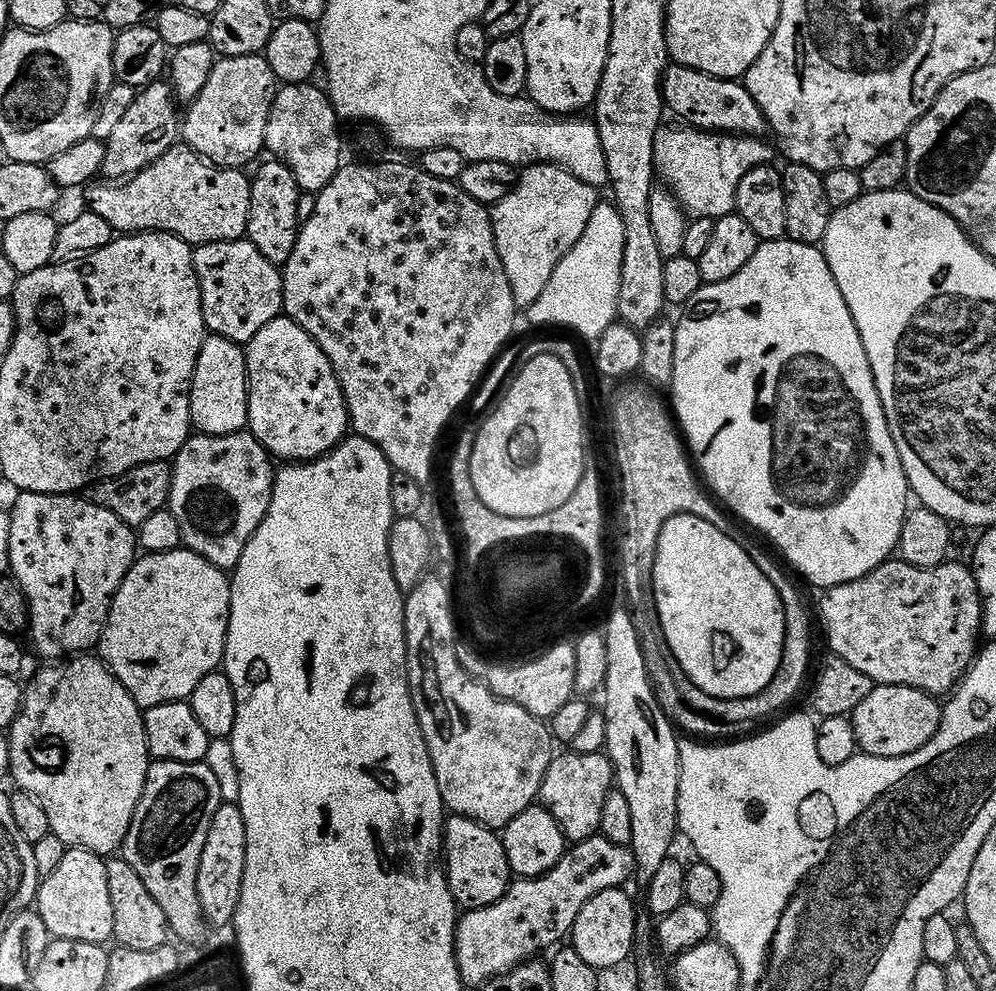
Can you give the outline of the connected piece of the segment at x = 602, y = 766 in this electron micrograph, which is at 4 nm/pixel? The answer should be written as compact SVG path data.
M572 750L564 751L566 753L560 755L553 764L551 761L551 763L545 767L543 777L538 785L538 796L539 799L542 798L545 800L541 801L547 805L549 814L560 823L560 827L564 829L565 837L573 843L577 843L592 836L599 829L602 818L602 805L608 795L606 784L609 780L610 768L607 759L600 754L600 757L596 754L584 756L568 751Z

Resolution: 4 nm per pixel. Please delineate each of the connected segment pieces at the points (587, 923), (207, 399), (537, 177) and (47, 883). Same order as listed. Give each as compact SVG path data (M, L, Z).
M614 887L602 890L597 896L591 897L574 922L570 933L571 947L582 954L582 962L597 970L608 970L613 966L623 965L620 956L625 960L629 958L624 954L624 948L634 948L636 936L636 908L632 905L630 897L624 893L623 887Z
M209 335L204 341L200 357L196 363L196 373L190 385L192 397L193 425L205 436L229 436L235 432L245 431L248 423L248 357L245 349L239 344L232 344L221 336Z
M556 162L530 164L521 172L524 173L520 181L518 176L510 190L491 205L490 211L498 258L502 258L517 305L528 310L546 290L554 270L564 261L564 255L582 238L598 197L593 185L578 179L567 167Z
M72 846L52 873L40 882L38 911L51 935L103 945L113 939L112 903L105 857L95 856L88 846Z

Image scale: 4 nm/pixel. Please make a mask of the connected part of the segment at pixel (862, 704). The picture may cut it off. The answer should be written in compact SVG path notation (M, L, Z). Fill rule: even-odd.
M904 684L873 687L870 695L859 701L850 712L857 749L870 756L902 756L922 747L940 729L942 708L932 700L935 699L929 693Z

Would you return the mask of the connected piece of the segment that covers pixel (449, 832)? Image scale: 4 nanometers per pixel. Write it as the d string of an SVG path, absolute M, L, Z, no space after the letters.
M452 814L449 817L448 825L444 828L444 864L448 867L448 888L456 900L483 901L491 897L493 895L491 892L497 887L496 892L509 875L508 855L504 849L504 841L497 833L495 836L488 829L491 827L475 819L459 814Z

